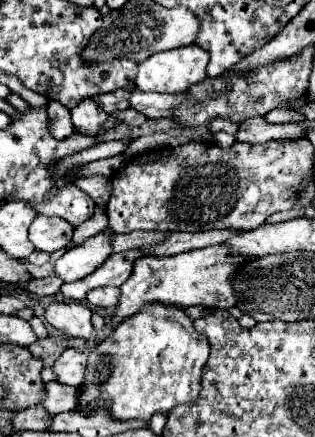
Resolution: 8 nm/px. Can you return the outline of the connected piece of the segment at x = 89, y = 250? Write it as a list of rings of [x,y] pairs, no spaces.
[[[104,232],[84,240],[76,248],[68,250],[56,264],[54,272],[62,282],[76,282],[92,274],[112,254],[110,240]]]

